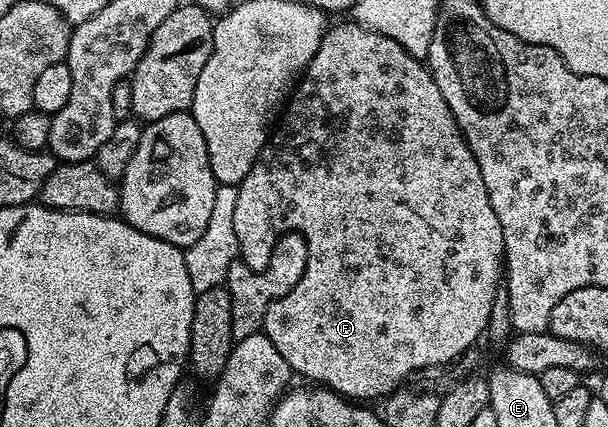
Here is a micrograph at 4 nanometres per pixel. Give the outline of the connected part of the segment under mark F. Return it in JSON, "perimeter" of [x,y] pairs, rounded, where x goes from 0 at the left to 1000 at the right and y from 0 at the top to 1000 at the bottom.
{"perimeter":[[[571,49],[571,54],[556,54],[538,70],[535,87],[526,96],[526,115],[520,115],[520,133],[513,133],[513,143],[503,157],[500,173],[492,183],[474,239],[469,244],[467,258],[462,262],[461,276],[456,281],[454,295],[446,304],[438,337],[431,342],[431,354],[424,361],[424,372],[414,386],[414,396],[408,405],[408,415],[401,415],[398,426],[390,431],[391,459],[388,461],[388,501],[383,504],[388,534],[388,564],[391,567],[391,593],[395,611],[401,621],[408,621],[408,630],[416,635],[431,635],[444,616],[444,604],[454,593],[451,578],[457,569],[457,557],[462,550],[470,550],[475,541],[492,541],[503,557],[503,637],[488,646],[484,674],[477,679],[467,696],[461,696],[454,705],[447,705],[447,714],[441,714],[441,733],[434,733],[434,752],[431,754],[431,775],[441,789],[441,799],[447,799],[447,808],[454,808],[454,820],[461,824],[461,836],[467,836],[467,845],[474,845],[479,871],[485,881],[498,878],[498,890],[508,892],[516,902],[528,902],[543,909],[556,925],[567,925],[577,939],[609,939],[602,934],[633,937],[635,927],[645,918],[656,913],[663,904],[661,897],[674,876],[692,874],[704,859],[717,859],[722,864],[732,862],[732,850],[758,843],[760,834],[768,822],[781,810],[791,785],[801,782],[806,763],[806,733],[809,728],[809,705],[816,677],[822,670],[822,656],[829,644],[829,546],[822,518],[816,518],[816,496],[809,492],[809,471],[803,461],[803,443],[796,443],[796,415],[789,415],[789,386],[783,386],[783,368],[776,358],[776,349],[768,340],[766,326],[760,319],[760,304],[753,300],[753,288],[743,274],[743,255],[737,255],[737,237],[730,237],[730,218],[724,218],[724,208],[717,199],[717,190],[707,176],[706,155],[692,138],[681,138],[674,131],[656,101],[645,96],[645,87],[618,77],[605,63],[597,63],[594,54]]]}

